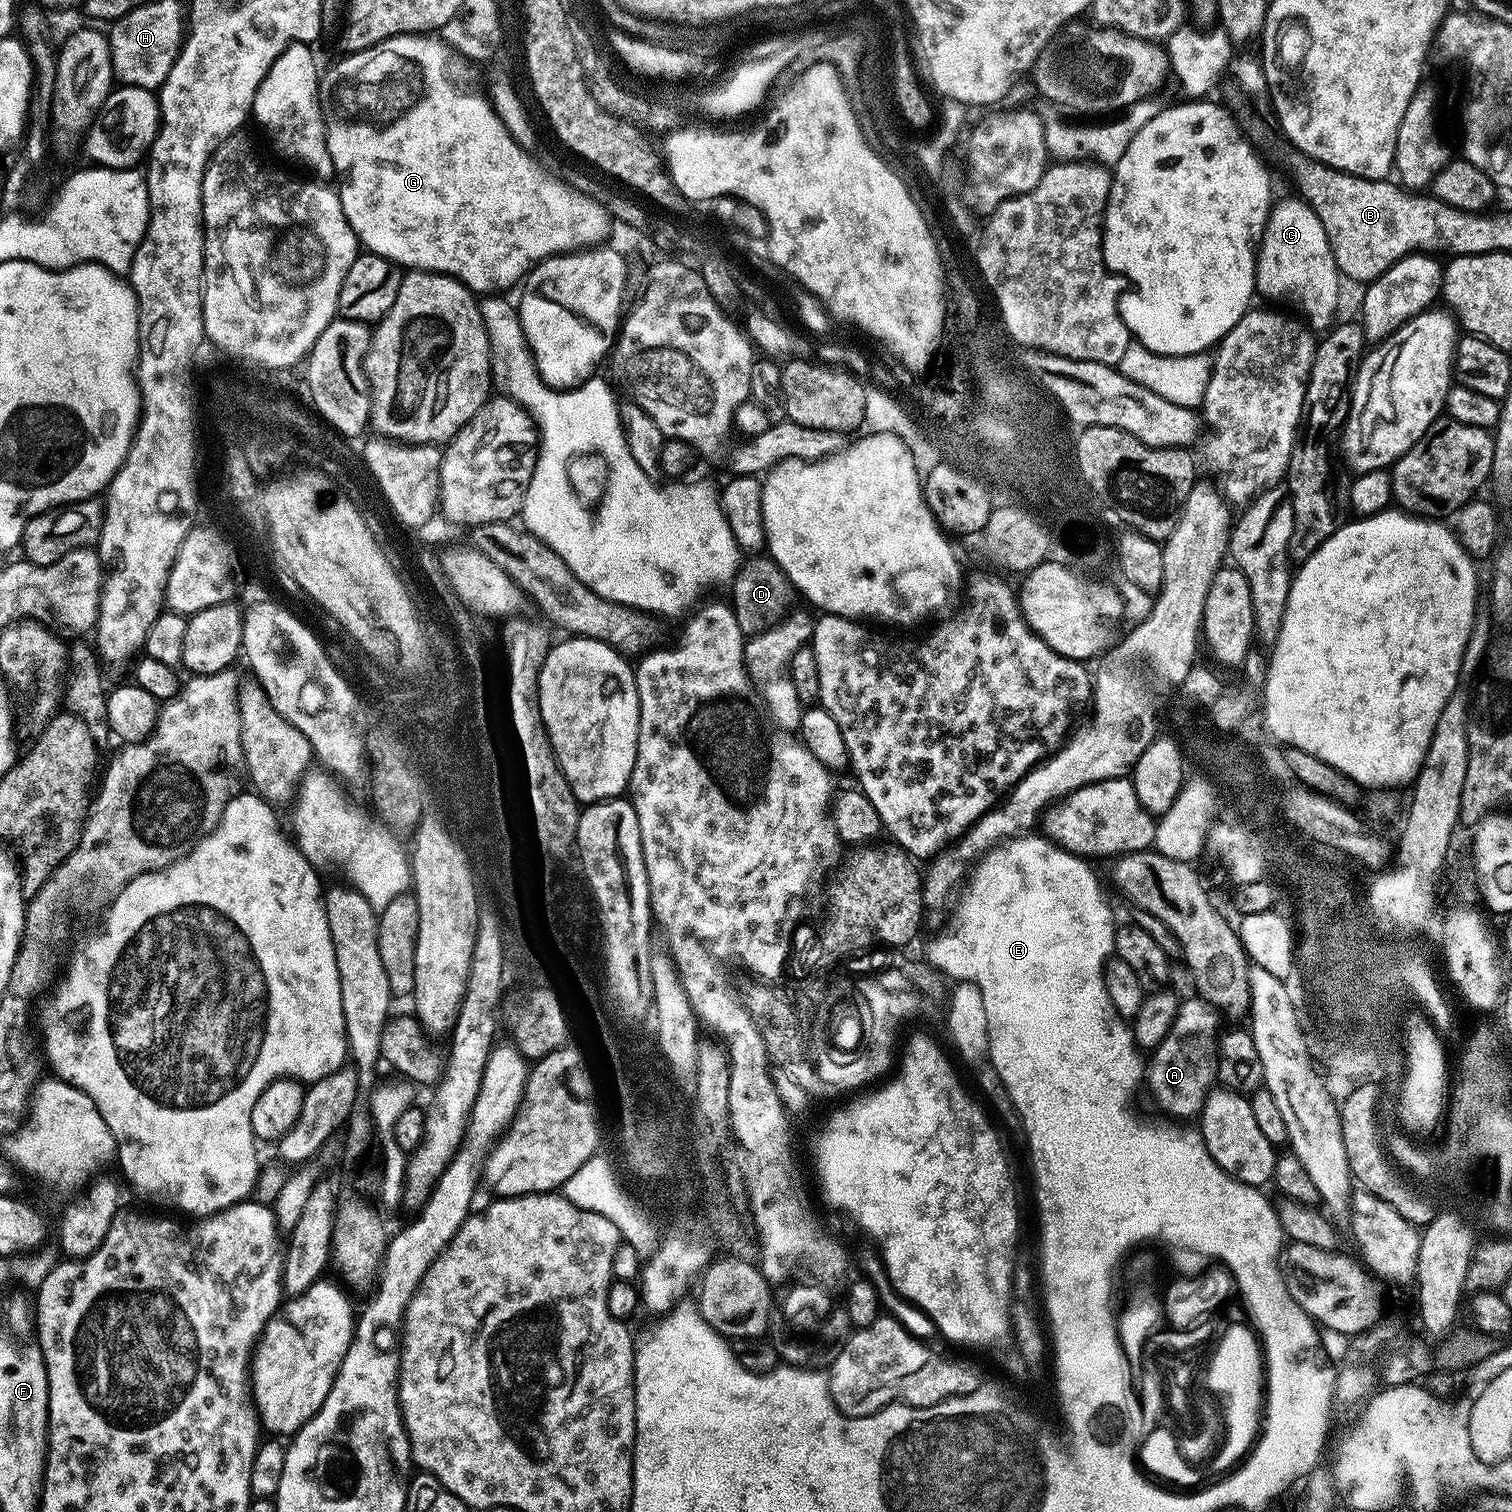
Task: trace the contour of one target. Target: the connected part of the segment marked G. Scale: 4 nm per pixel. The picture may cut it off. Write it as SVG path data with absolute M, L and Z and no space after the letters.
M432 34L414 36L395 36L383 40L380 44L370 46L361 52L345 55L329 72L320 78L320 108L324 112L324 129L326 146L334 162L337 173L344 172L344 181L338 184L342 210L354 230L357 241L367 251L399 264L404 270L423 270L441 272L444 276L453 276L474 294L504 294L521 283L541 260L559 256L562 252L573 252L584 247L600 246L605 243L608 231L614 225L613 217L603 203L591 200L592 196L577 192L563 184L559 179L549 175L541 167L535 155L525 152L522 145L514 142L506 126L496 116L496 109L487 99L475 96L472 92L463 92L452 81L448 73L448 59L453 58L452 48Z

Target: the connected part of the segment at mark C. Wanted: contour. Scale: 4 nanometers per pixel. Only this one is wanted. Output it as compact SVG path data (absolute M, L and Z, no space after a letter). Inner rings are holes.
M1277 199L1273 203L1256 253L1256 290L1268 299L1265 301L1287 306L1303 317L1313 333L1323 334L1333 327L1332 315L1340 304L1342 277L1334 262L1326 230L1322 230L1322 222L1318 222L1318 214L1314 214L1304 199L1295 199Z

